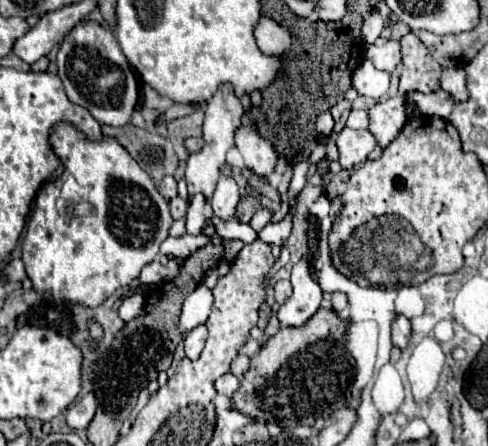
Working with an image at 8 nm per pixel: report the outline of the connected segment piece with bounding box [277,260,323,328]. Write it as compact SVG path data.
M301 260L291 270L291 298L279 306L277 318L281 326L303 326L319 308L323 300L323 292L315 278L311 276L311 268L307 260Z

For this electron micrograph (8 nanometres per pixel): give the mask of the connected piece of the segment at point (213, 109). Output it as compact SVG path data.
M221 84L213 98L207 100L205 104L205 120L203 120L203 140L205 146L199 152L193 152L187 160L187 170L185 170L185 180L189 188L189 196L197 194L201 190L205 198L213 196L213 186L217 184L217 178L221 176L221 168L225 166L225 154L233 146L233 134L241 126L241 116L243 116L243 106L239 96L235 94L231 84Z

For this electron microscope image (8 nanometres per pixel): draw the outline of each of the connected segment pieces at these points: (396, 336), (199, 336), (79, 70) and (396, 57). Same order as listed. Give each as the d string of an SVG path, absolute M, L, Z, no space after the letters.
M397 314L397 318L391 324L393 346L397 346L397 348L403 350L407 346L407 342L409 342L409 336L411 336L411 324L409 324L409 320L403 314Z
M197 326L185 334L185 356L189 360L197 360L201 356L203 346L205 346L205 338L207 338L205 326Z
M81 20L63 38L57 52L57 76L71 102L85 106L101 124L123 126L131 120L139 90L135 74L123 56L113 28L93 20Z
M387 40L383 46L377 44L367 44L365 46L365 56L373 62L377 70L393 72L397 64L401 62L401 50L399 50L399 40Z

